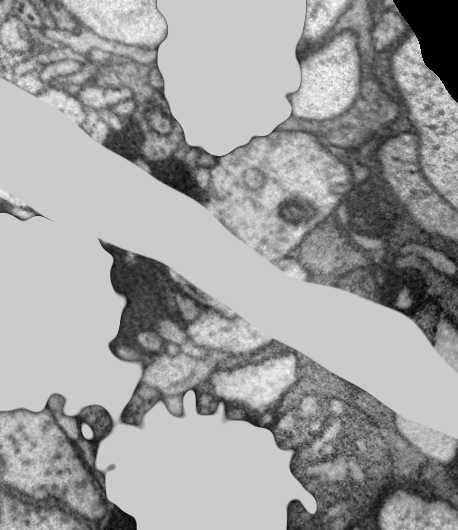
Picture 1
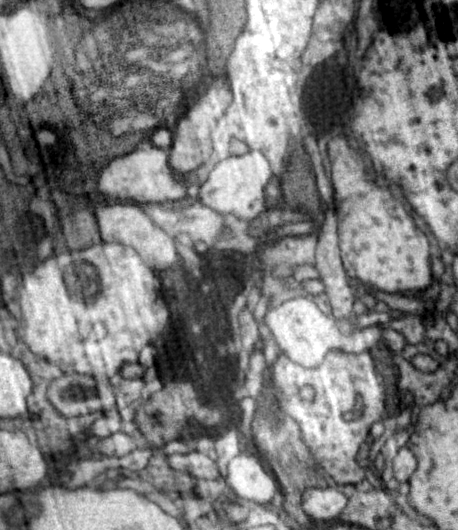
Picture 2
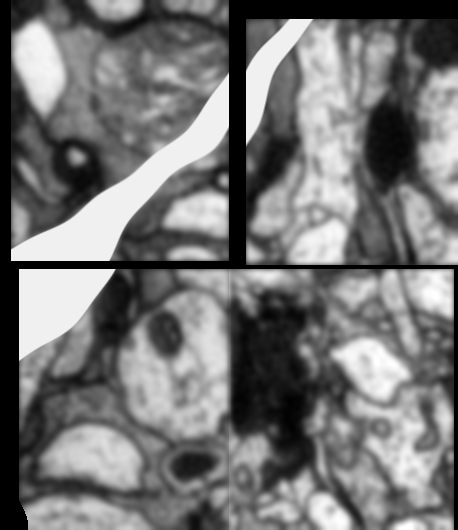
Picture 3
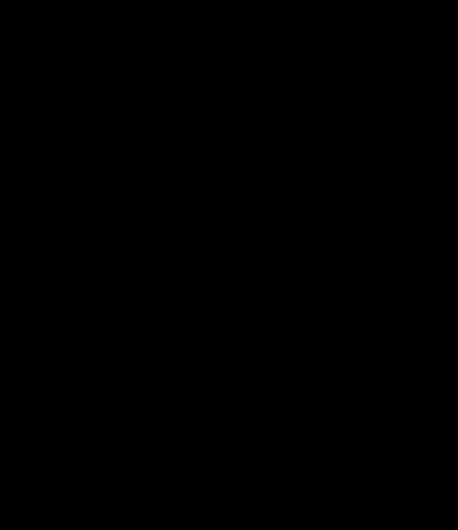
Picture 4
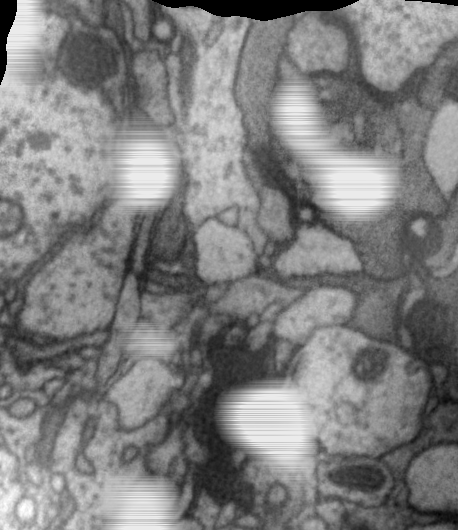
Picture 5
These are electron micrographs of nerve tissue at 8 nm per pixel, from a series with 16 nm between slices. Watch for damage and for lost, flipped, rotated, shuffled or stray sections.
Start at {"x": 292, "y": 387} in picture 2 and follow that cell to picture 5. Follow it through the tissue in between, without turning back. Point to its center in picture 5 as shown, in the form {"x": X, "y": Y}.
{"x": 97, "y": 497}

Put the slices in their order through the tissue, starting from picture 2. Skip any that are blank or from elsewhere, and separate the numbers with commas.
2, 3, 5, 1

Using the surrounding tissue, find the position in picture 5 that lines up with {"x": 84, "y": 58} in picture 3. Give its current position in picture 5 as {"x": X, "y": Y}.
{"x": 409, "y": 133}

